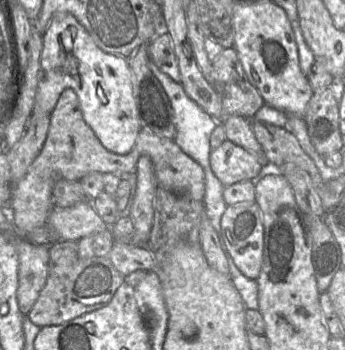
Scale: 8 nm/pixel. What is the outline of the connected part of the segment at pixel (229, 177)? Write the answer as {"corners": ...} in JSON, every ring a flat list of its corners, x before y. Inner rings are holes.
{"corners":[[228,140,210,153,211,170,225,187,257,180,262,166,267,163,263,157,257,157]]}

